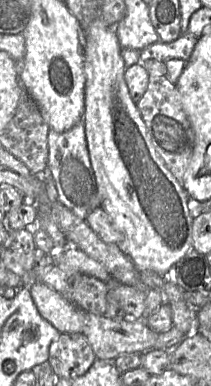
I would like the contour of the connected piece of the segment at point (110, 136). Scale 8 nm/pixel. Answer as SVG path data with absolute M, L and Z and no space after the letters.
M97 18L85 31L85 40L86 83L83 121L101 207L121 233L120 247L136 268L139 271L152 271L166 275L179 260L193 250L194 217L189 210L190 197L183 182L174 177L155 150L140 111L130 96L124 78L126 66L114 26L109 26L102 19Z

